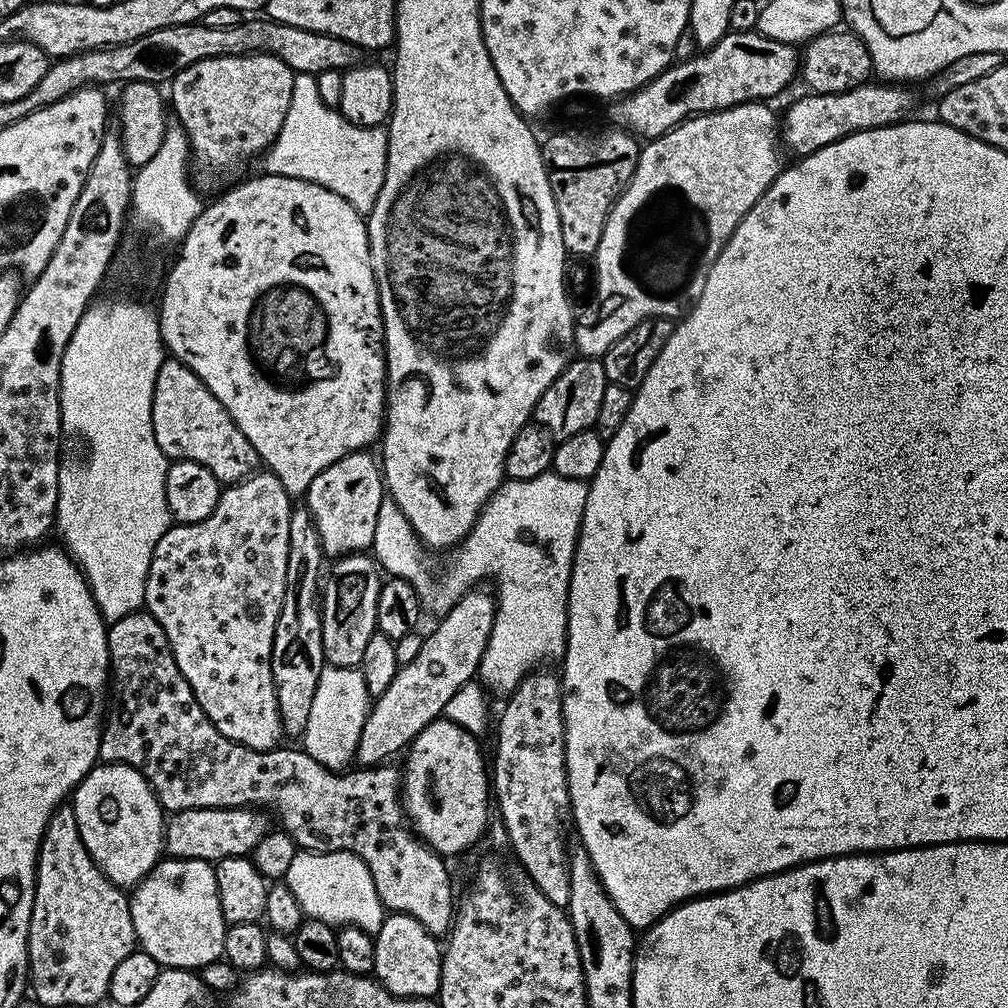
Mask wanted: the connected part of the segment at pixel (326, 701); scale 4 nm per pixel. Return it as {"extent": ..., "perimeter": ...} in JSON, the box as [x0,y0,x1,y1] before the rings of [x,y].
{"extent":[302,666,370,770],"perimeter":[[[326,666],[318,678],[318,688],[314,690],[314,698],[310,702],[310,718],[306,718],[306,730],[302,737],[302,747],[322,767],[329,770],[344,770],[348,763],[356,760],[356,749],[360,747],[362,726],[368,717],[370,697],[366,690],[366,682],[359,668],[333,668]]]}

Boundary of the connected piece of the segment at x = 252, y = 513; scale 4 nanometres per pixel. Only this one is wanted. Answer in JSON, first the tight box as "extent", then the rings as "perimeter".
{"extent":[144,470,293,752],"perimeter":[[[257,470],[237,484],[227,485],[221,491],[214,510],[205,520],[193,524],[173,523],[166,534],[158,538],[158,546],[154,546],[152,551],[150,574],[146,578],[144,591],[144,608],[155,618],[158,626],[162,626],[170,642],[174,662],[178,662],[178,670],[182,670],[186,682],[190,682],[190,690],[198,706],[202,706],[206,718],[210,718],[213,726],[226,738],[259,752],[271,752],[282,740],[278,698],[270,670],[270,650],[274,646],[274,626],[278,626],[278,610],[282,610],[282,598],[286,594],[286,558],[290,554],[290,514],[293,507],[293,497],[289,496],[282,482],[278,482],[278,478],[270,471]]]}

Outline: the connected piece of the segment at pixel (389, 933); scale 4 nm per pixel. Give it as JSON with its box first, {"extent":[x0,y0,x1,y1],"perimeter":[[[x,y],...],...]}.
{"extent":[374,912,442,998],"perimeter":[[[393,912],[385,915],[384,924],[374,933],[374,939],[374,976],[382,987],[395,996],[413,998],[432,998],[439,993],[442,944],[429,934],[422,922],[401,912]]]}

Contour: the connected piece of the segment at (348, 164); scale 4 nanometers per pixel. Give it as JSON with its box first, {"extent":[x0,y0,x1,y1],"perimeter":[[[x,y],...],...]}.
{"extent":[262,72,388,214],"perimeter":[[[297,72],[286,122],[282,122],[278,138],[263,153],[262,161],[267,175],[289,176],[326,186],[326,190],[342,194],[354,210],[367,214],[374,202],[378,202],[378,190],[382,190],[386,178],[387,157],[388,133],[383,127],[354,126],[337,109],[328,108],[322,102],[315,75]]]}

